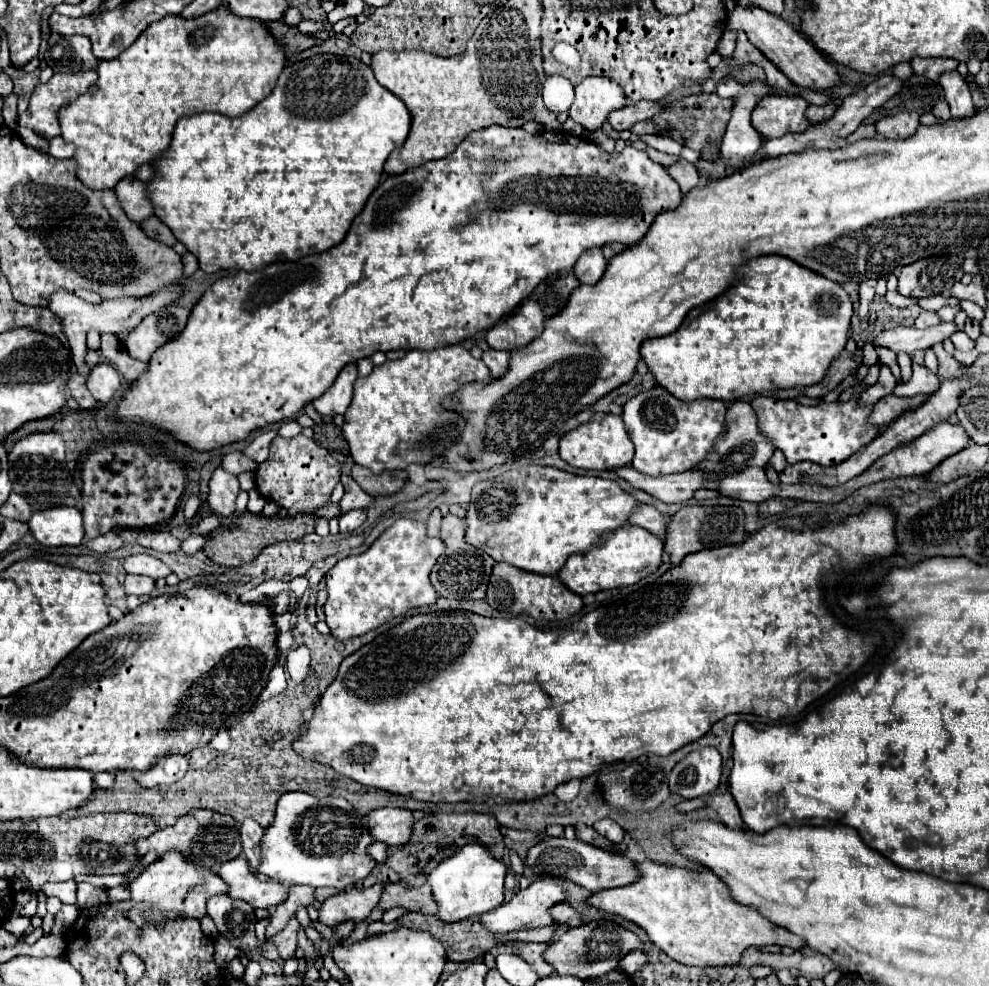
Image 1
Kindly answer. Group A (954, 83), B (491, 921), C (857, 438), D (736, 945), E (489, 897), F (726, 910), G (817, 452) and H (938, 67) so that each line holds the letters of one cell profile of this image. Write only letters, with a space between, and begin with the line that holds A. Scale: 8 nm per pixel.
A
B
C G
D F
E
H

